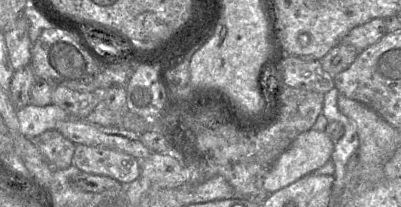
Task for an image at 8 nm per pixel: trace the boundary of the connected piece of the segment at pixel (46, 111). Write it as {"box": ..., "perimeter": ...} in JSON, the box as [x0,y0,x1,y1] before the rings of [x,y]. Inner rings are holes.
{"box":[17,104,70,138],"perimeter":[[[29,104],[21,110],[17,110],[21,133],[28,138],[35,138],[47,130],[56,129],[56,125],[70,118],[70,115],[62,108],[50,104],[47,106],[35,106]]]}

